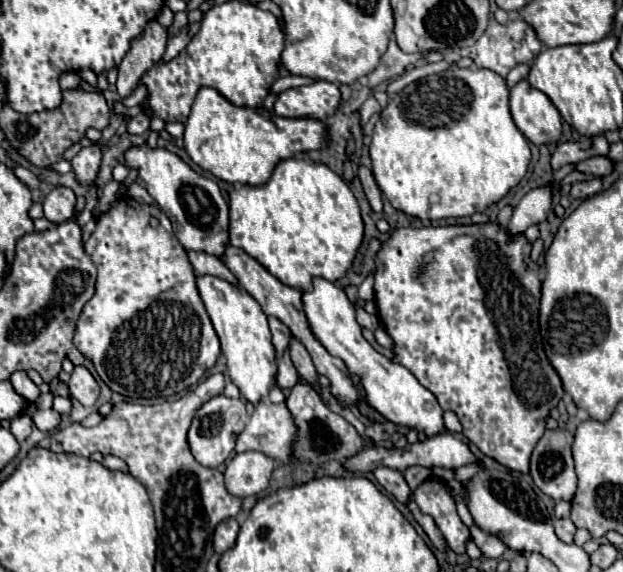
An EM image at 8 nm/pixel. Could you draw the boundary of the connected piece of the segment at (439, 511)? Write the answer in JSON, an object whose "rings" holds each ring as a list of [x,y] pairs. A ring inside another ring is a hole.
{"rings":[[[429,476],[425,482],[421,482],[415,488],[415,502],[423,514],[429,514],[437,528],[443,532],[449,548],[455,554],[463,554],[467,542],[471,540],[469,528],[461,522],[457,514],[455,498],[451,496],[451,490],[445,482]]]}

